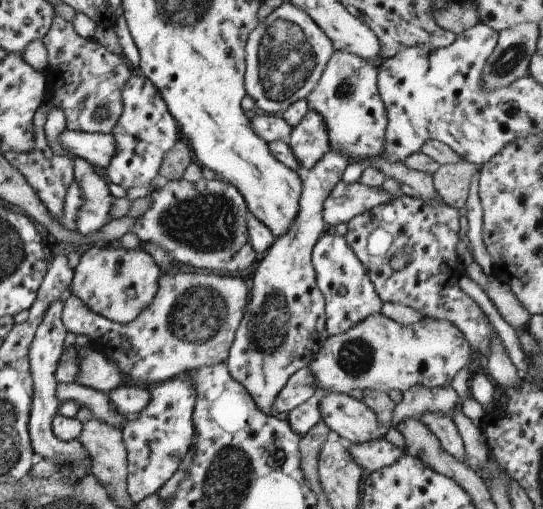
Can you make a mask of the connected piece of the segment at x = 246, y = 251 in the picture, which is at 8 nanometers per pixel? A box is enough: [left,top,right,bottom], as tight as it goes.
[129,177,259,274]

